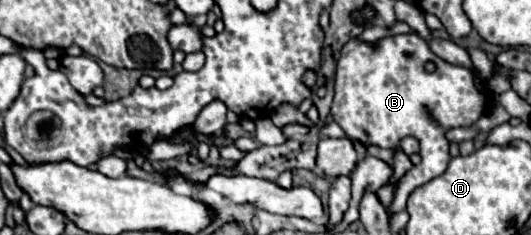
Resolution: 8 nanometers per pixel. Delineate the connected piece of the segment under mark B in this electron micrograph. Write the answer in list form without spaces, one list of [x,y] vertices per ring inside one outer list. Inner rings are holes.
[[[416,33],[390,35],[380,39],[378,45],[358,43],[356,39],[348,41],[340,51],[334,93],[330,115],[348,137],[382,149],[398,147],[400,139],[408,135],[420,143],[422,163],[414,165],[394,183],[394,199],[388,207],[390,215],[406,209],[406,201],[416,187],[446,171],[451,156],[444,131],[452,127],[472,127],[488,113],[492,95],[490,89],[476,87],[474,69],[442,61]],[[426,61],[436,63],[434,73],[424,71]]]

